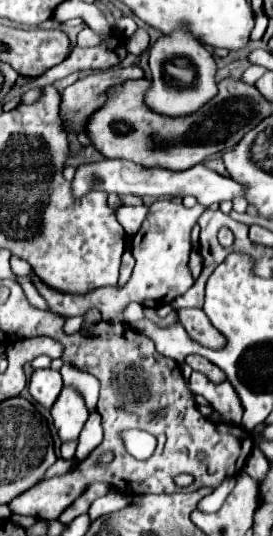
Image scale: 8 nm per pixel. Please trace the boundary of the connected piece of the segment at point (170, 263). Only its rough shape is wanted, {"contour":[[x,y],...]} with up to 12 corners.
{"contour":[[155,201],[133,237],[137,265],[119,287],[51,291],[49,309],[121,321],[127,303],[171,303],[193,283],[191,229],[205,209]]}

